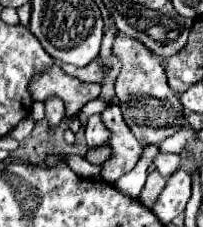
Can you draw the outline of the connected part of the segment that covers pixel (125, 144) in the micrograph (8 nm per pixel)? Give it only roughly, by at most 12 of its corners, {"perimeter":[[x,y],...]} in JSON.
{"perimeter":[[118,104],[102,116],[114,158],[102,164],[112,184],[136,166],[144,146],[126,126]]}

